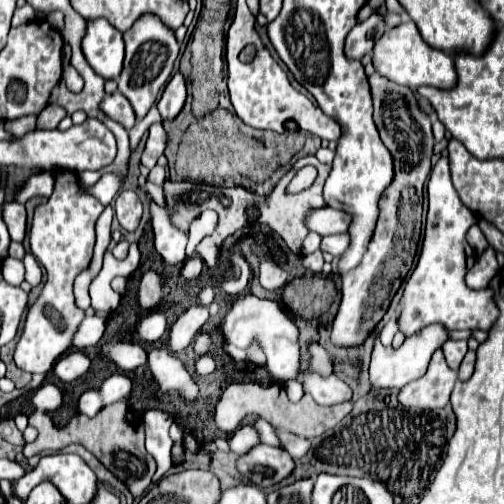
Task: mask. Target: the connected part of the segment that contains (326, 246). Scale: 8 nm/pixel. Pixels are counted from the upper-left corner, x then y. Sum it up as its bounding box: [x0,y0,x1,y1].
[321,235,349,257]

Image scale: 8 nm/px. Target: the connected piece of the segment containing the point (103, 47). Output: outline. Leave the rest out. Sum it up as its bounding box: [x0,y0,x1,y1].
[83,19,123,79]

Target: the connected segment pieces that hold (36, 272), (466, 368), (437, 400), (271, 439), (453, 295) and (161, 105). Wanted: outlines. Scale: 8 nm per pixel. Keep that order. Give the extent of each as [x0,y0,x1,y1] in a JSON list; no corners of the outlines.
[[23,253,41,287],[459,351,475,381],[399,349,455,411],[253,419,279,447],[397,157,497,337],[157,73,187,121]]

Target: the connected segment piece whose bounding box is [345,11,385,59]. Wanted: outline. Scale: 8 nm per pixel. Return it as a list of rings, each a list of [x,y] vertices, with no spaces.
[[[375,11],[369,19],[355,25],[347,35],[347,41],[345,41],[347,57],[361,59],[365,53],[369,53],[375,47],[375,41],[383,33],[385,33],[385,17]]]

